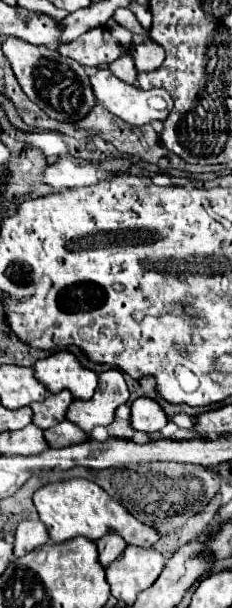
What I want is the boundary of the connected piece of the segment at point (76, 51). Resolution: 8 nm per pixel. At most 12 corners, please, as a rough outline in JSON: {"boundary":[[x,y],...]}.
{"boundary":[[106,27],[60,43],[58,51],[88,67],[112,63],[122,47]]}

